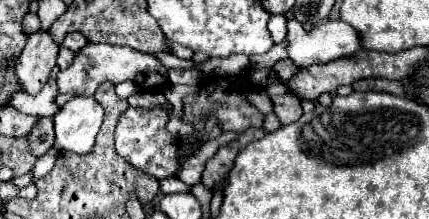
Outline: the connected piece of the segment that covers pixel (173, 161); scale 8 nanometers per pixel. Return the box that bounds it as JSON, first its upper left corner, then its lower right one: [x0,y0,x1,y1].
[115,108,179,180]

